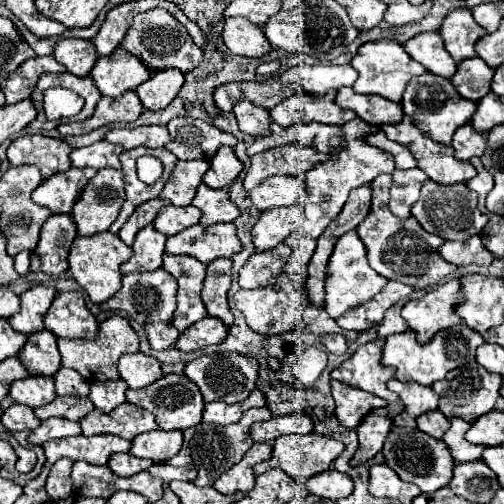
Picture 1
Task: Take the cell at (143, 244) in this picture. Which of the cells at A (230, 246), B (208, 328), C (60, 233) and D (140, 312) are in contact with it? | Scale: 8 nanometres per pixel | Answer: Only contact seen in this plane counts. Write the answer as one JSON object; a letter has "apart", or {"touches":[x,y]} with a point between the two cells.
{"A":{"touches":[164,245]},"B":"apart","C":"apart","D":{"touches":[142,271]}}

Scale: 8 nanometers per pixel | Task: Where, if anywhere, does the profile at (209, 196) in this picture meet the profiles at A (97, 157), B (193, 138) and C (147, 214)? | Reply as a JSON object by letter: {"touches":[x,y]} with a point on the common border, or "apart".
{"A":"apart","B":"apart","C":"apart"}

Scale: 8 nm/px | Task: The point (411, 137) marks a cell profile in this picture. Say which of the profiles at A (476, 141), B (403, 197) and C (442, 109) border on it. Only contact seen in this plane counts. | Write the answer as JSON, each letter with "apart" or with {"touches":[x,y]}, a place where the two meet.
{"A":{"touches":[455,156]},"B":{"touches":[423,171]},"C":{"touches":[425,134]}}

